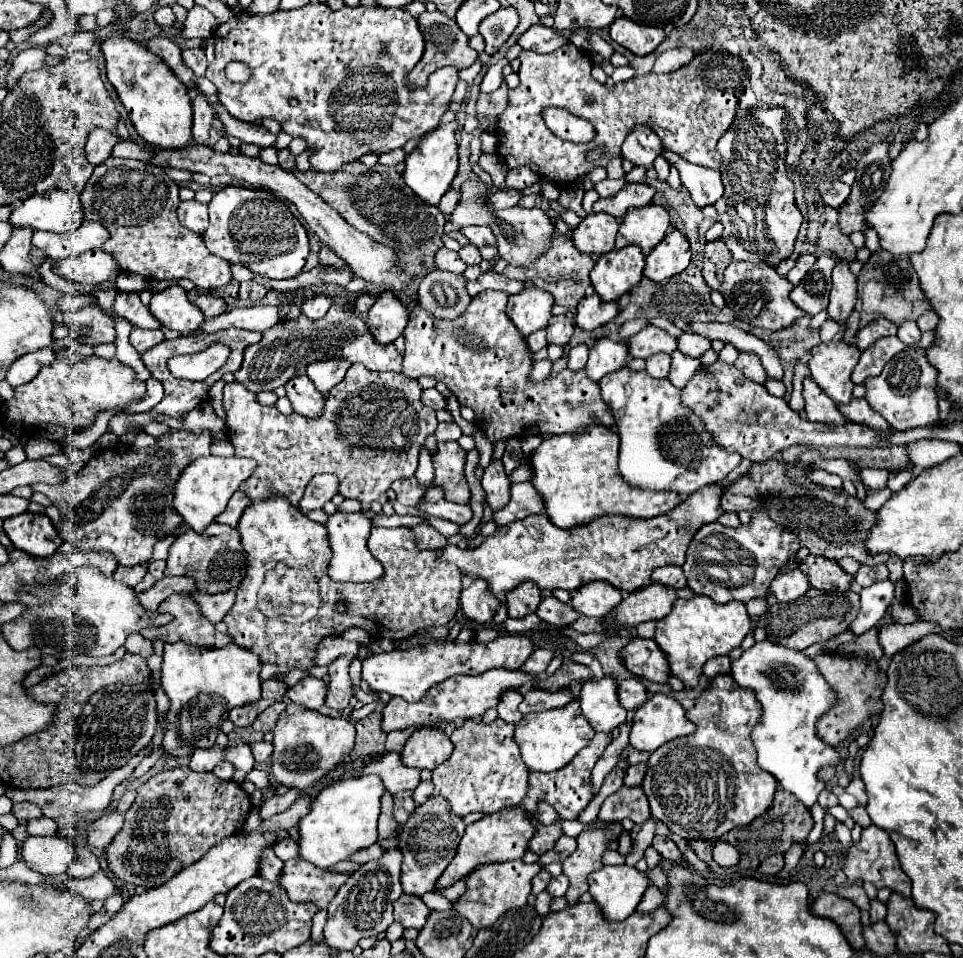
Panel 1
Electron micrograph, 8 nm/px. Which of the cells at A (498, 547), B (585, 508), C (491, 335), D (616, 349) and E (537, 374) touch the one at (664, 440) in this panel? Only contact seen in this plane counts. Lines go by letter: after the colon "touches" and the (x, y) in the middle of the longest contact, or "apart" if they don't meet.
A: touches (702, 487)
B: touches (631, 484)
C: touches (607, 404)
D: touches (611, 372)
E: apart

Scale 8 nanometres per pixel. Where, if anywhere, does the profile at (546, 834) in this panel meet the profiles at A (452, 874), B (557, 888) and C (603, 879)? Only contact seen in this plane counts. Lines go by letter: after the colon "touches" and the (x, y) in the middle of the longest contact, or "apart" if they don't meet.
A: touches (532, 832)
B: apart
C: apart

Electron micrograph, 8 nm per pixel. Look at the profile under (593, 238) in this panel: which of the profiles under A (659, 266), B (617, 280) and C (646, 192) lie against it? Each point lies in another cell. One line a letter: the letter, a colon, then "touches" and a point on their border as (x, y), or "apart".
A: apart
B: touches (605, 252)
C: touches (607, 214)

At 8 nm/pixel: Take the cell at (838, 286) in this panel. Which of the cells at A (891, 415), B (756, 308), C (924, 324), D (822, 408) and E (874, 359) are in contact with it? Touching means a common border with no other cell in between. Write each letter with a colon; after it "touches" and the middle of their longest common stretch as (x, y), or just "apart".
A: apart
B: apart
C: apart
D: apart
E: apart

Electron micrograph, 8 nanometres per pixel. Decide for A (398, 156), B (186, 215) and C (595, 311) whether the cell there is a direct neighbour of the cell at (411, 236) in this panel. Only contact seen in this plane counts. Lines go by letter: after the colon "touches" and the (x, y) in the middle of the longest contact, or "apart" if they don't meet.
A: touches (386, 165)
B: apart
C: apart

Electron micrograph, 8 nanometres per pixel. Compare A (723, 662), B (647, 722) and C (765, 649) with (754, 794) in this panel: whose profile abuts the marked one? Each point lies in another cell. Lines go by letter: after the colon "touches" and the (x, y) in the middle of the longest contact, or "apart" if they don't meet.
A: touches (718, 674)
B: touches (680, 736)
C: touches (752, 727)

